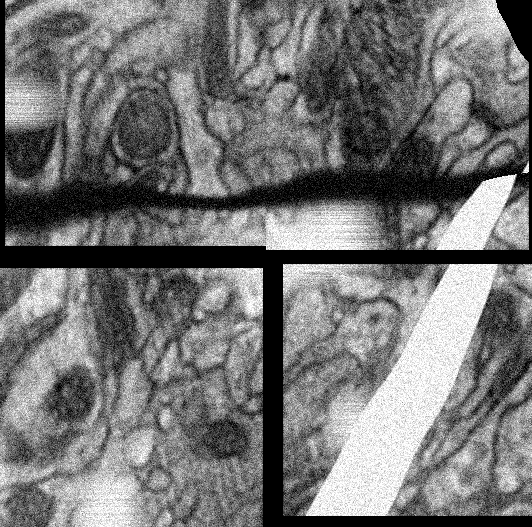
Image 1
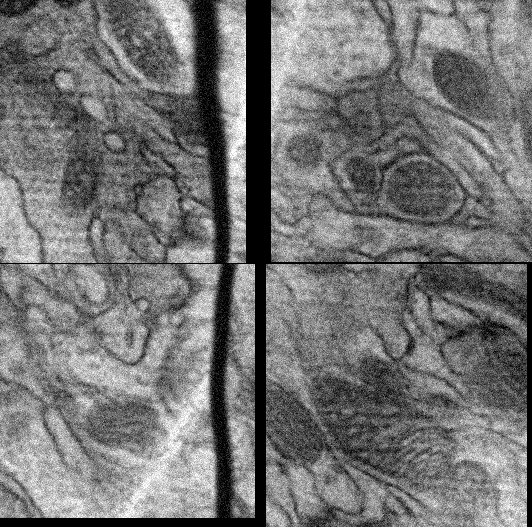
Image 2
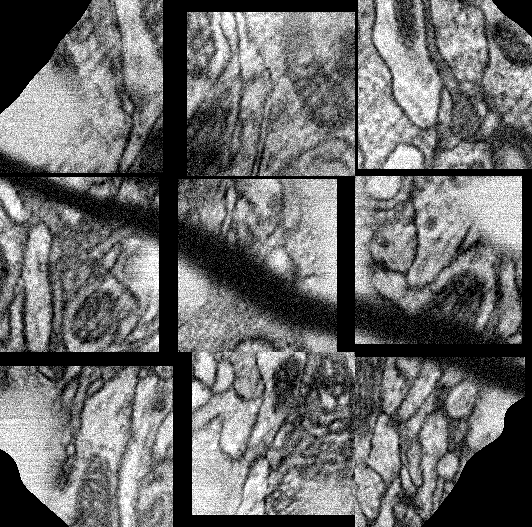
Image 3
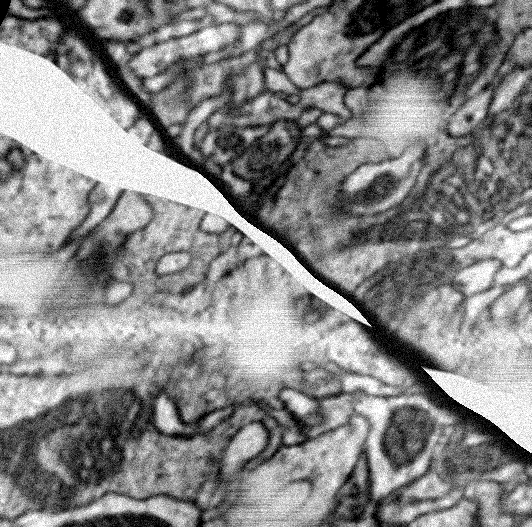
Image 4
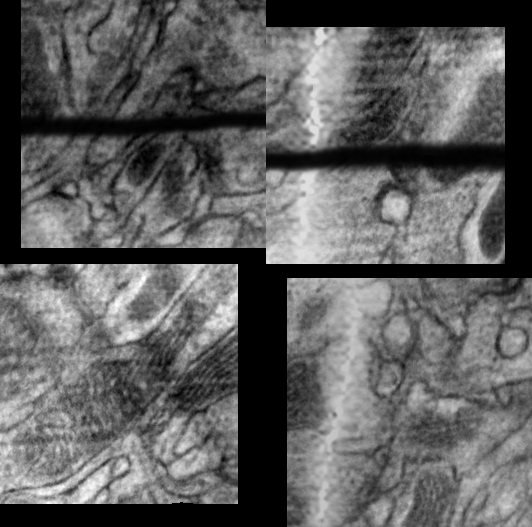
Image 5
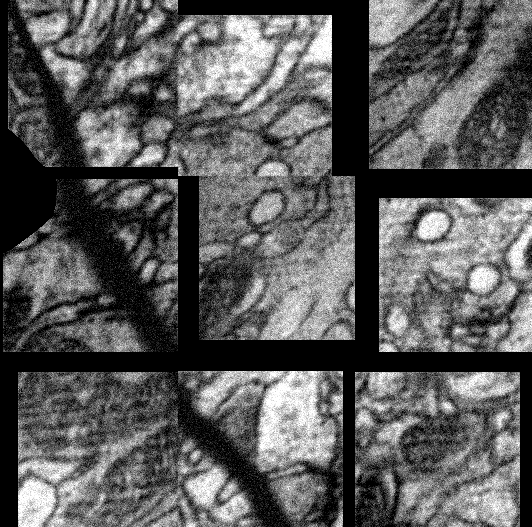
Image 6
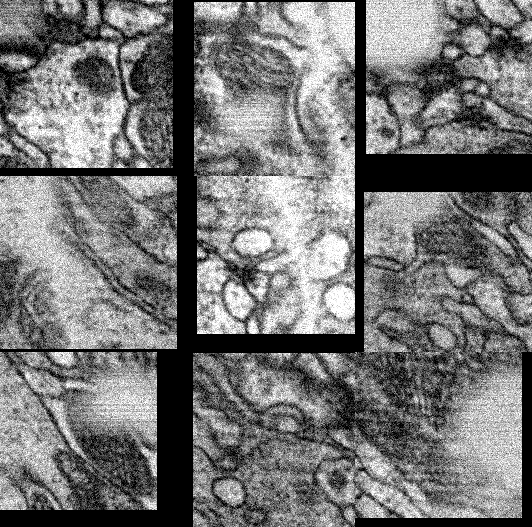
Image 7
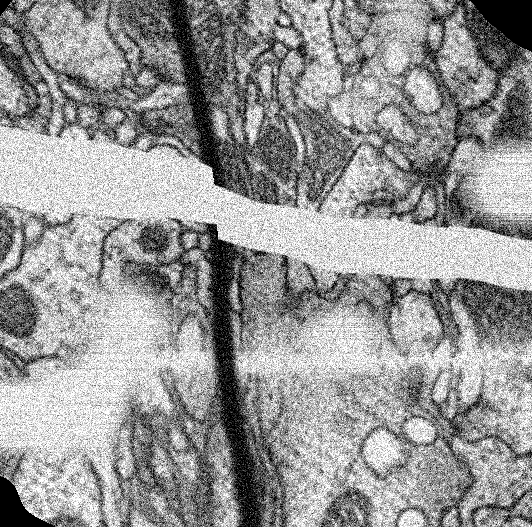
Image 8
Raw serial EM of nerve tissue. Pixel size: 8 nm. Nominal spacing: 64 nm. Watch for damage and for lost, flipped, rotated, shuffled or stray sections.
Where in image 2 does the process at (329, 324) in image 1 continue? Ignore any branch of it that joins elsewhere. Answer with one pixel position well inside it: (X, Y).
(157, 278)

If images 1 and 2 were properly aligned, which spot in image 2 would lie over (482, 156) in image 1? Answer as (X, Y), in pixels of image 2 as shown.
(285, 506)

